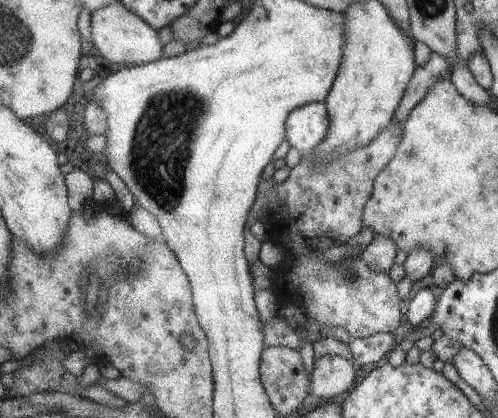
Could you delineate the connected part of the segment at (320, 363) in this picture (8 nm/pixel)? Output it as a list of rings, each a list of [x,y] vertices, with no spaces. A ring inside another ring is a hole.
[[[325,355],[321,359],[314,358],[314,368],[312,372],[312,393],[325,401],[339,399],[347,394],[351,387],[355,385],[357,379],[356,363],[347,361],[343,356]]]

